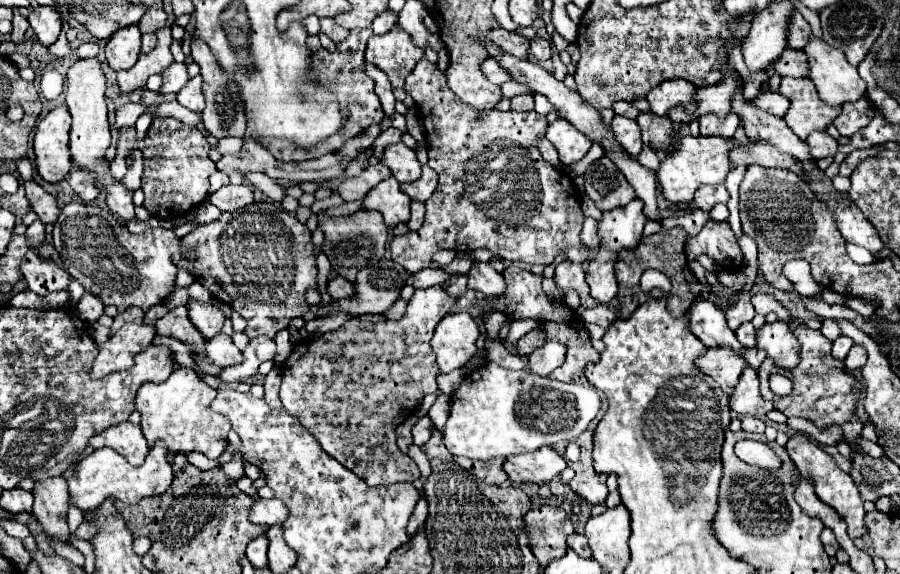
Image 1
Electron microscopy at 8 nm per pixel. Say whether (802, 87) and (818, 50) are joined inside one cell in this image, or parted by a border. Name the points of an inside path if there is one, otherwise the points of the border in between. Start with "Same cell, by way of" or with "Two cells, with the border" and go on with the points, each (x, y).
Two cells, with the border (808, 77), (810, 77), (810, 80), (812, 80), (812, 82), (816, 85), (820, 98), (824, 100), (826, 104), (832, 106), (841, 105)

